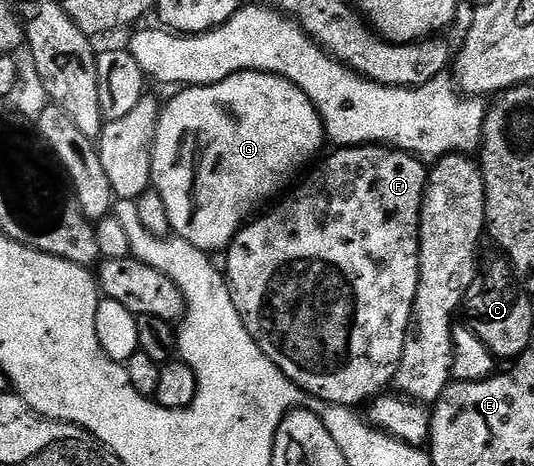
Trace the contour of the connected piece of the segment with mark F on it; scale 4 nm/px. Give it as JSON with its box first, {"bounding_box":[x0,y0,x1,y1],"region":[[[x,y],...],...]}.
{"bounding_box":[225,145,429,407],"region":[[[353,145],[336,148],[334,152],[332,157],[325,158],[319,166],[316,164],[278,202],[280,205],[276,209],[268,208],[240,229],[225,250],[225,276],[227,286],[231,288],[233,303],[241,319],[247,324],[247,330],[251,332],[261,351],[265,351],[268,359],[292,383],[298,385],[304,394],[310,395],[314,400],[326,401],[329,405],[359,407],[359,404],[362,406],[376,395],[382,394],[386,390],[383,388],[394,382],[395,368],[399,365],[409,336],[419,286],[419,220],[423,210],[423,196],[427,190],[429,169],[414,153],[404,153],[402,149],[393,149],[386,145]]]}

